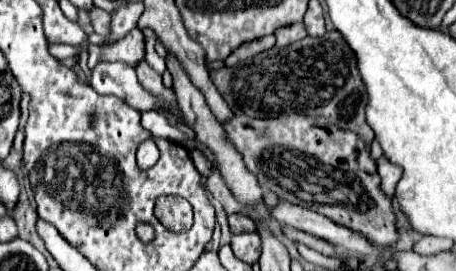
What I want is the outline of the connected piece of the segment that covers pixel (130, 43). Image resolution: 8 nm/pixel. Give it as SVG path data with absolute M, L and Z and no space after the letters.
M133 29L131 33L127 33L125 39L121 39L115 45L109 47L97 47L91 45L89 47L89 69L93 69L99 61L121 61L127 65L135 65L137 61L141 61L141 57L145 57L145 41L143 41L143 33L141 29Z

